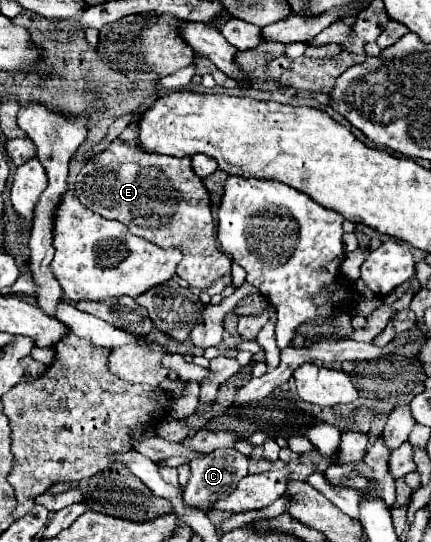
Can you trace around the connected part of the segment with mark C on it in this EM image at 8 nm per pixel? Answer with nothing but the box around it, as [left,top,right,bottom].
[184,448,250,512]

